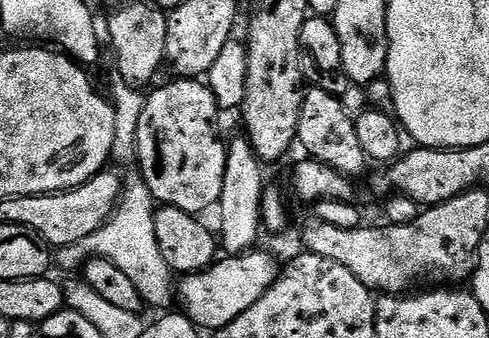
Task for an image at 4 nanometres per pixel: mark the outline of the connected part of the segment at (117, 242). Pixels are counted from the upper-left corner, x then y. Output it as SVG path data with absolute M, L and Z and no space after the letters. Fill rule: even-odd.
M138 168L122 171L121 181L123 193L111 219L101 228L97 228L97 232L85 236L85 240L58 247L57 266L63 270L78 271L88 259L104 258L133 280L134 287L140 292L148 307L167 306L170 302L176 301L177 290L173 285L173 271L169 264L165 264L165 256L161 256L161 248L157 244L157 231L153 229L157 209L155 197L151 194L149 184L145 184L143 174Z

